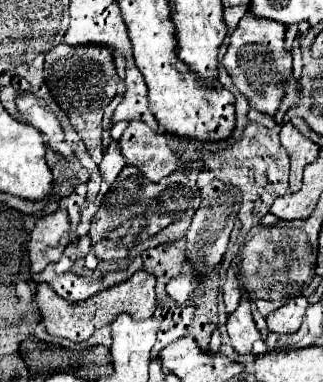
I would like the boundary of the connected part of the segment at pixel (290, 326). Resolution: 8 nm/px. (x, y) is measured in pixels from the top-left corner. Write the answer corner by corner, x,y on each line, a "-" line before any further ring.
303,296
291,298
285,306
277,308
275,312
271,312
267,316
267,328
275,334
297,332
301,322
303,322
305,308
307,308
307,298
303,298

